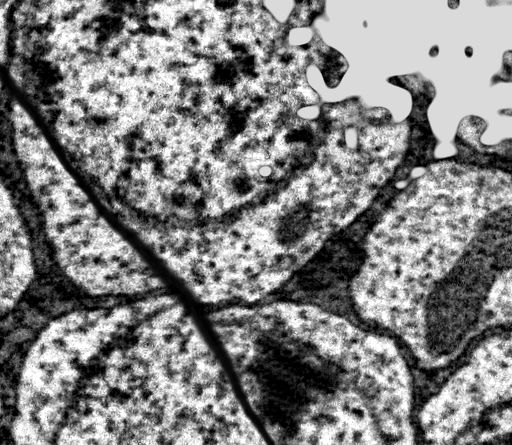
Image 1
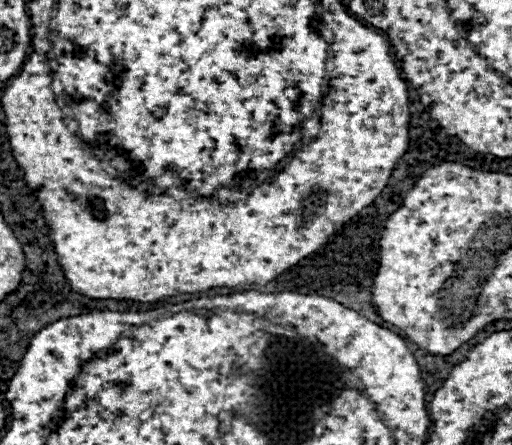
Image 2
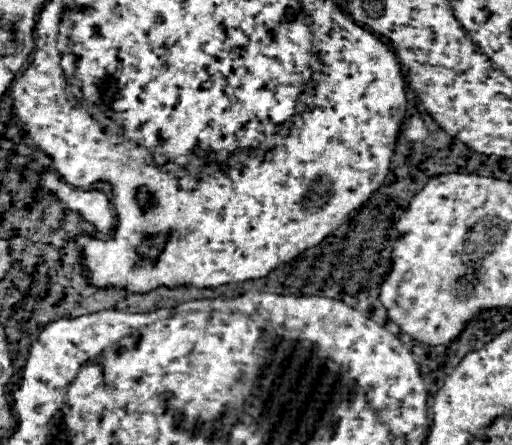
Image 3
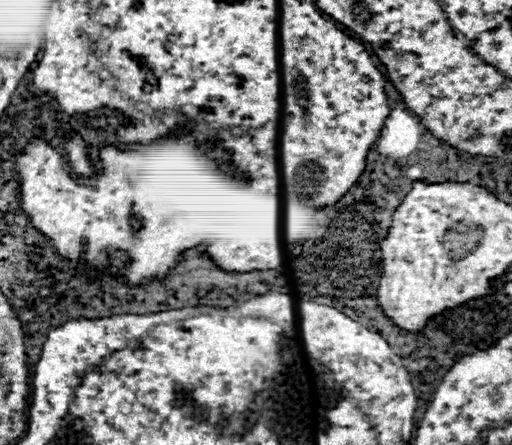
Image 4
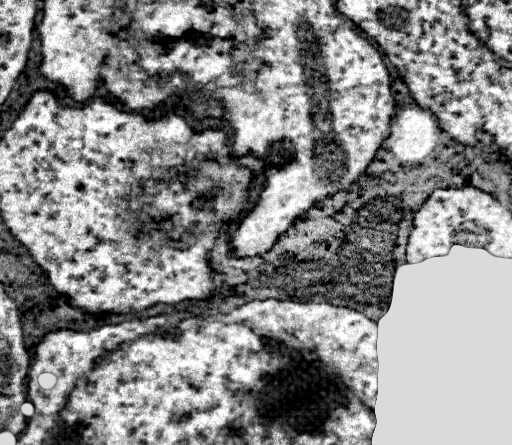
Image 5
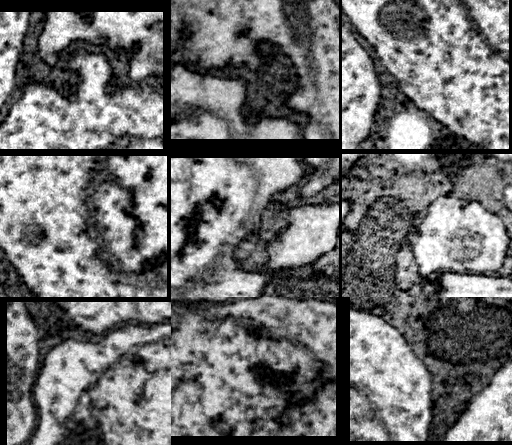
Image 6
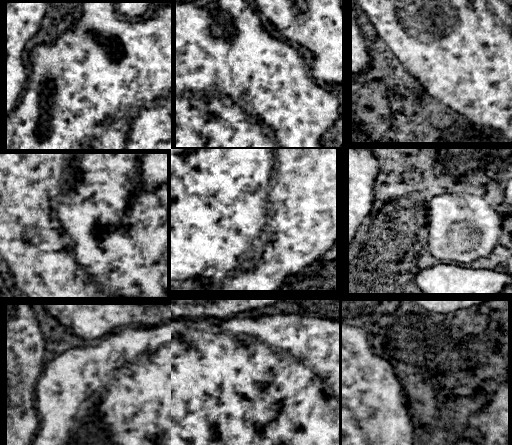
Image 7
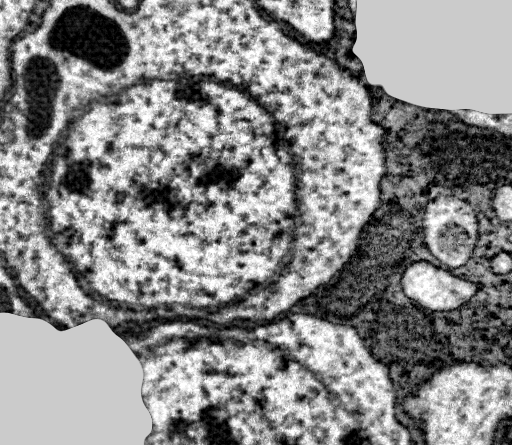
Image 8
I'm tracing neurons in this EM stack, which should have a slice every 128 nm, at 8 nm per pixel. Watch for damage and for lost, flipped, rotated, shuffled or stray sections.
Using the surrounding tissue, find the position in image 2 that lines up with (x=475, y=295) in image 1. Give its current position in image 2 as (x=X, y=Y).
(x=481, y=291)

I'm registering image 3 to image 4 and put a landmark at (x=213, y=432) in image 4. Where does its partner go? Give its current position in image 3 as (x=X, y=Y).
(x=200, y=433)

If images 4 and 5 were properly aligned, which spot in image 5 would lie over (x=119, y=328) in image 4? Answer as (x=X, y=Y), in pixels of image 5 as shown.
(x=110, y=329)

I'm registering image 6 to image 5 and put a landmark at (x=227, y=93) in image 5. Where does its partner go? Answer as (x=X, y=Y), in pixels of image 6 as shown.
(x=224, y=83)

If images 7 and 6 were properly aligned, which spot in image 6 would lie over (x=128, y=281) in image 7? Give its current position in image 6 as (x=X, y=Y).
(x=128, y=283)

